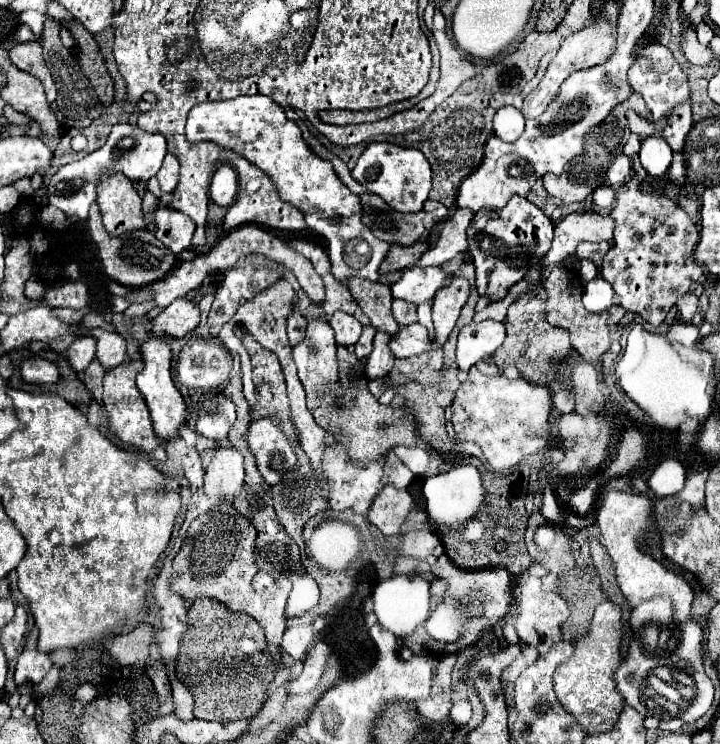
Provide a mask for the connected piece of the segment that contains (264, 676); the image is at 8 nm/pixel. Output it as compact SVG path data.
M197 599L187 613L187 625L177 677L195 697L195 717L255 717L277 673L259 623L245 613L231 613L217 601Z

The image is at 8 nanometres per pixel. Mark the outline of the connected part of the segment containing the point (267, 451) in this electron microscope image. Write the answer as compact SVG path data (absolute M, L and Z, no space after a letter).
M259 419L249 425L249 435L247 435L247 445L251 453L257 459L259 473L269 485L277 485L283 479L281 471L271 469L271 457L275 453L281 453L285 457L285 469L291 469L295 465L295 453L287 441L287 437L279 431L279 427L271 419Z

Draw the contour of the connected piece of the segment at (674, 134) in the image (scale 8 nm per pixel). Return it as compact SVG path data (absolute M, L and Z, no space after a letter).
M681 103L681 107L673 107L673 115L669 115L661 137L669 143L673 151L677 151L677 149L683 149L685 137L691 131L691 127L693 127L691 103Z

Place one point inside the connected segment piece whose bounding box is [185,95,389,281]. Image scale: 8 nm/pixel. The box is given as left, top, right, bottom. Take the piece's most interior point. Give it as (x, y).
(262, 134)

